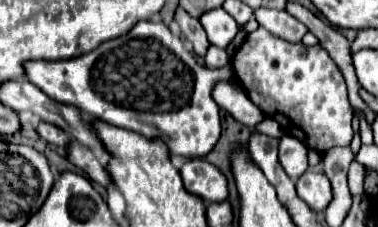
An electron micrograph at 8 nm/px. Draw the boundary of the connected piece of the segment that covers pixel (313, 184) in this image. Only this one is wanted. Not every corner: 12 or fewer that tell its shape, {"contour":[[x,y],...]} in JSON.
{"contour":[[319,170],[297,180],[297,194],[311,210],[333,200],[331,182]]}

